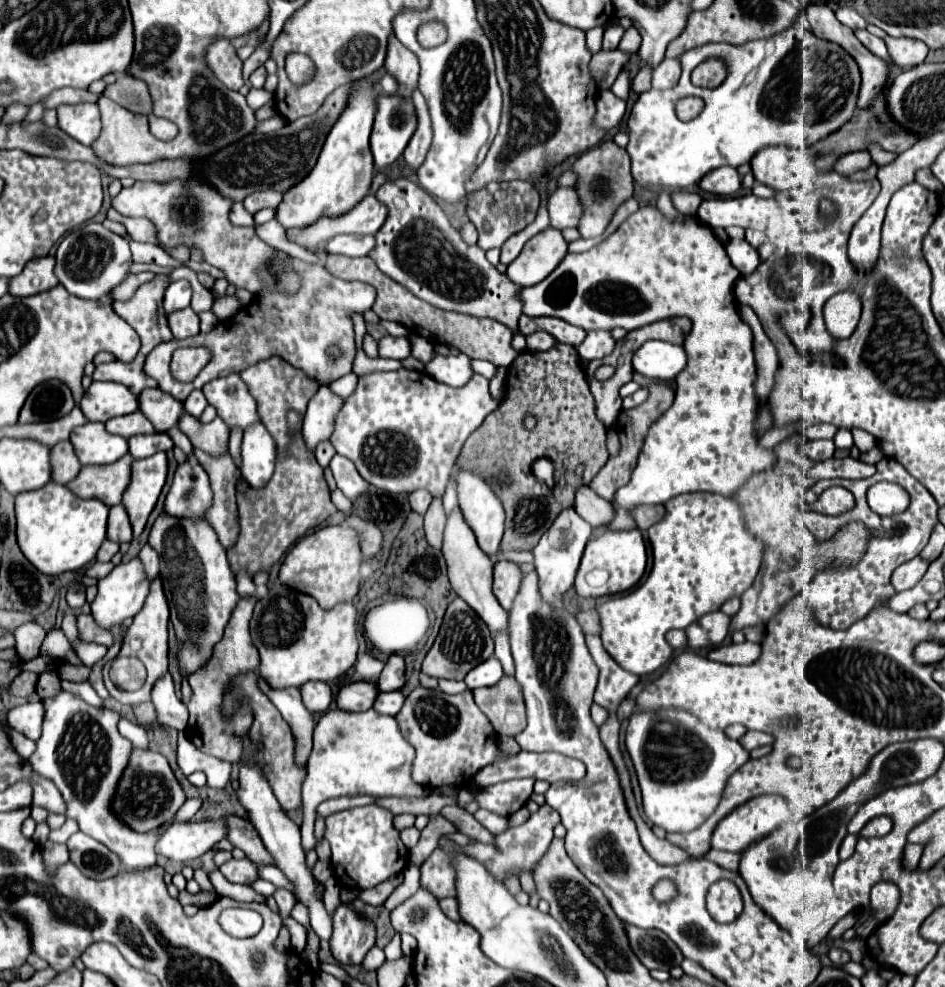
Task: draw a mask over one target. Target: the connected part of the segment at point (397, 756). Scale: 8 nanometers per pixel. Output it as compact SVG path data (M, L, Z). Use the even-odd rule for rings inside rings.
M329 710L321 716L313 734L313 752L307 762L307 778L303 782L303 850L315 848L313 822L315 810L323 800L335 796L403 796L427 798L429 790L411 778L415 758L413 746L403 738L393 716L371 710L345 712Z

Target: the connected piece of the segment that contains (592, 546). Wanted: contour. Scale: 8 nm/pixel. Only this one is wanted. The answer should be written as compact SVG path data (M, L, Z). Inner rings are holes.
M605 530L603 534L587 542L581 566L575 576L575 590L583 598L599 598L607 594L625 592L641 580L641 576L645 574L645 564L647 564L647 552L639 530L623 530L623 532Z

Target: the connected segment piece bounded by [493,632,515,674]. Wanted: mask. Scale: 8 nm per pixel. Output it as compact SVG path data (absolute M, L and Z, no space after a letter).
M497 632L495 636L495 656L499 658L499 662L503 664L505 674L515 674L515 666L513 666L513 658L511 658L511 650L509 650L509 638L507 632Z

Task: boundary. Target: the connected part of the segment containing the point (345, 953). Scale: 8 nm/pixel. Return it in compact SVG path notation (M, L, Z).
M341 904L333 916L333 936L329 946L337 964L357 966L375 946L375 926L361 918L351 906Z

